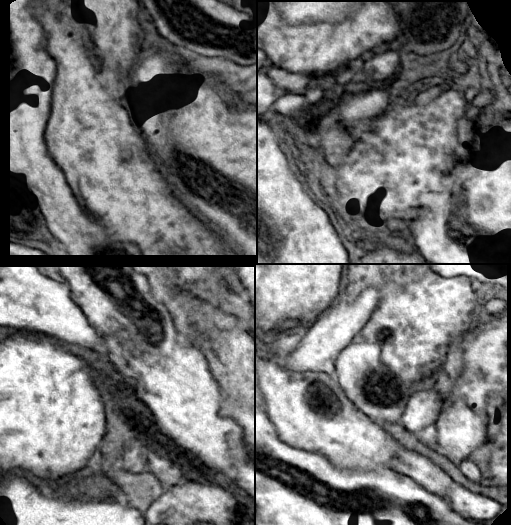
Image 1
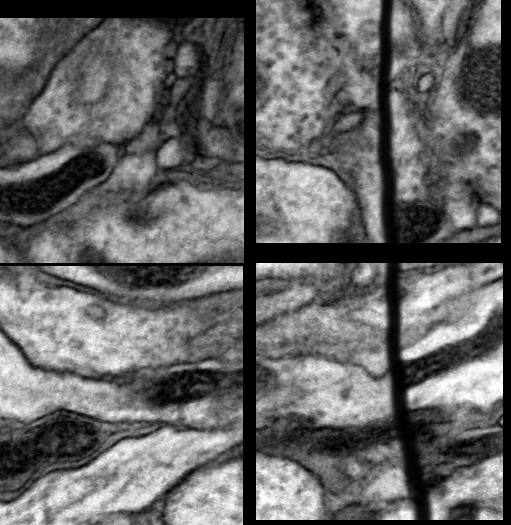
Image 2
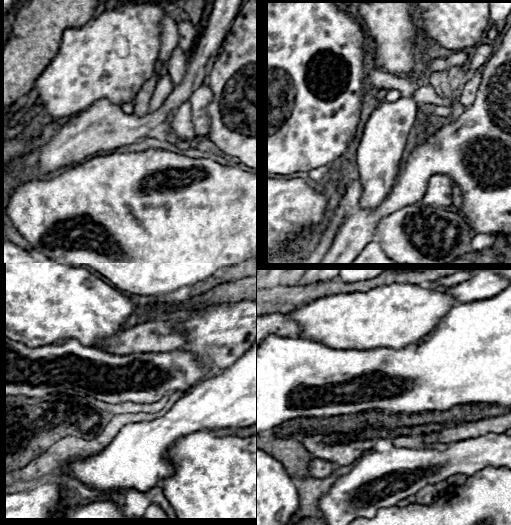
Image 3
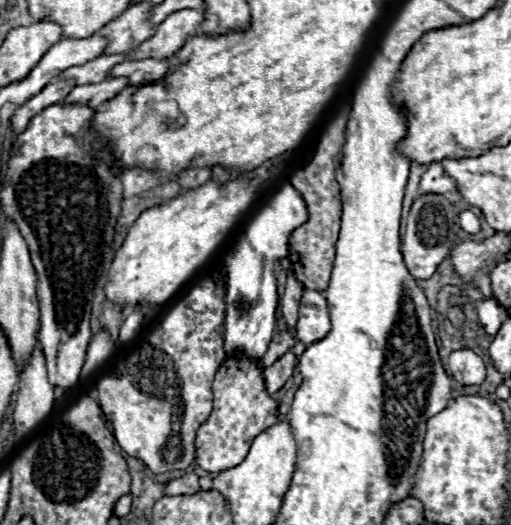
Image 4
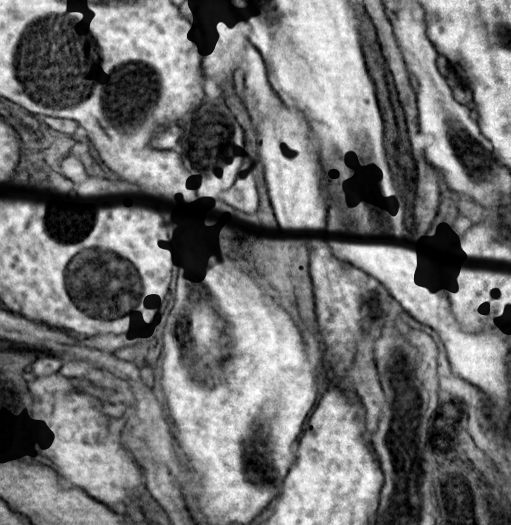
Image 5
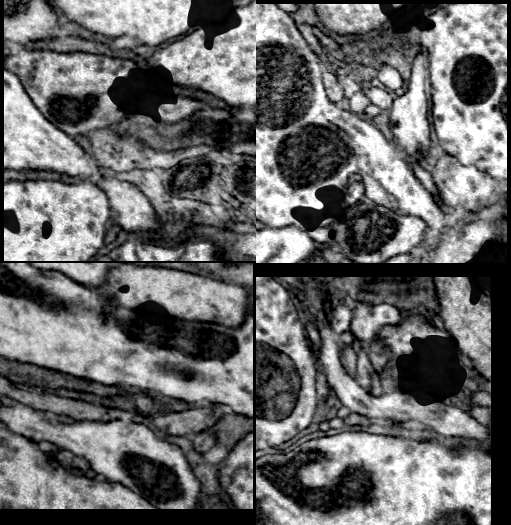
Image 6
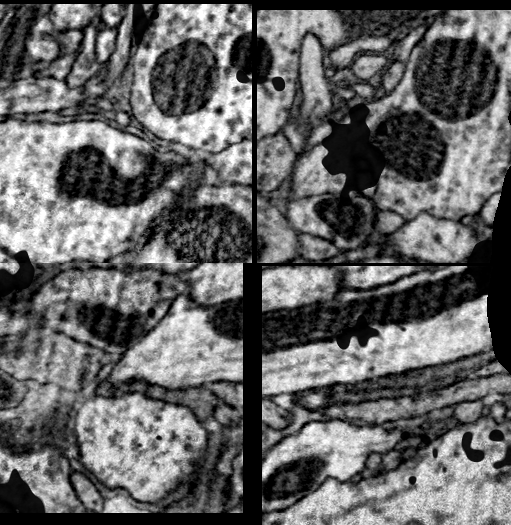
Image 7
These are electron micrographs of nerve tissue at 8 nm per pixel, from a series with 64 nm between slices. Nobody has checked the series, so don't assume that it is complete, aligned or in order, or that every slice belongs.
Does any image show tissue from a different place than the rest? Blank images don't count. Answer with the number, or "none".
4

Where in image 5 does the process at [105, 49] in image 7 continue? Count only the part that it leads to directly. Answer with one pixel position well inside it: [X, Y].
[98, 375]

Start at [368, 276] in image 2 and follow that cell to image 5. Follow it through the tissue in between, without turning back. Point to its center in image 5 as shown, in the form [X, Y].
[244, 195]

